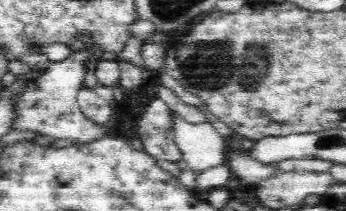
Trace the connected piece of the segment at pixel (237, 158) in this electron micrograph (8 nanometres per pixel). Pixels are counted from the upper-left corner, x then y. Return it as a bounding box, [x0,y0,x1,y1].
[226,148,279,188]

